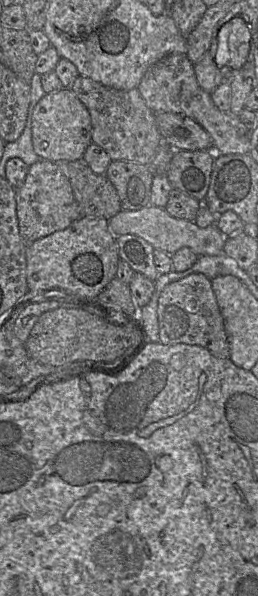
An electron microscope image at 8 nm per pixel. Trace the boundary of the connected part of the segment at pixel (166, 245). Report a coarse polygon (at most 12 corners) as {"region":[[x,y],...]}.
{"region":[[164,207],[120,210],[108,220],[115,236],[137,235],[169,255],[224,254],[226,236]]}

